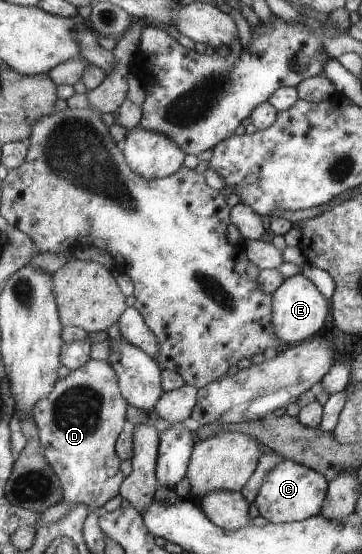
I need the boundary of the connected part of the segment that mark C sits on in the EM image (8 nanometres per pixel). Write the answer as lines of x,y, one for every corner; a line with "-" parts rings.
284,459
267,476
255,503
260,515
268,522
274,524
300,522
320,515
329,486
330,481
325,474
298,461

